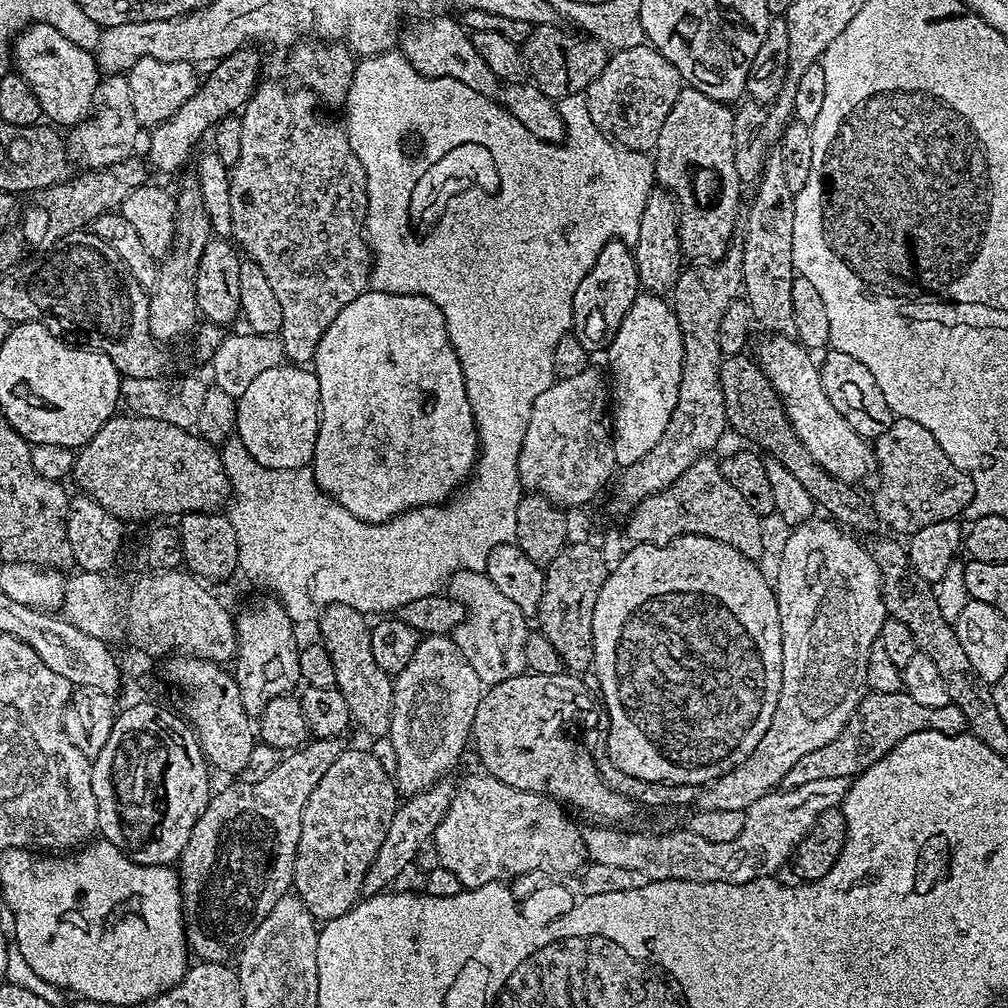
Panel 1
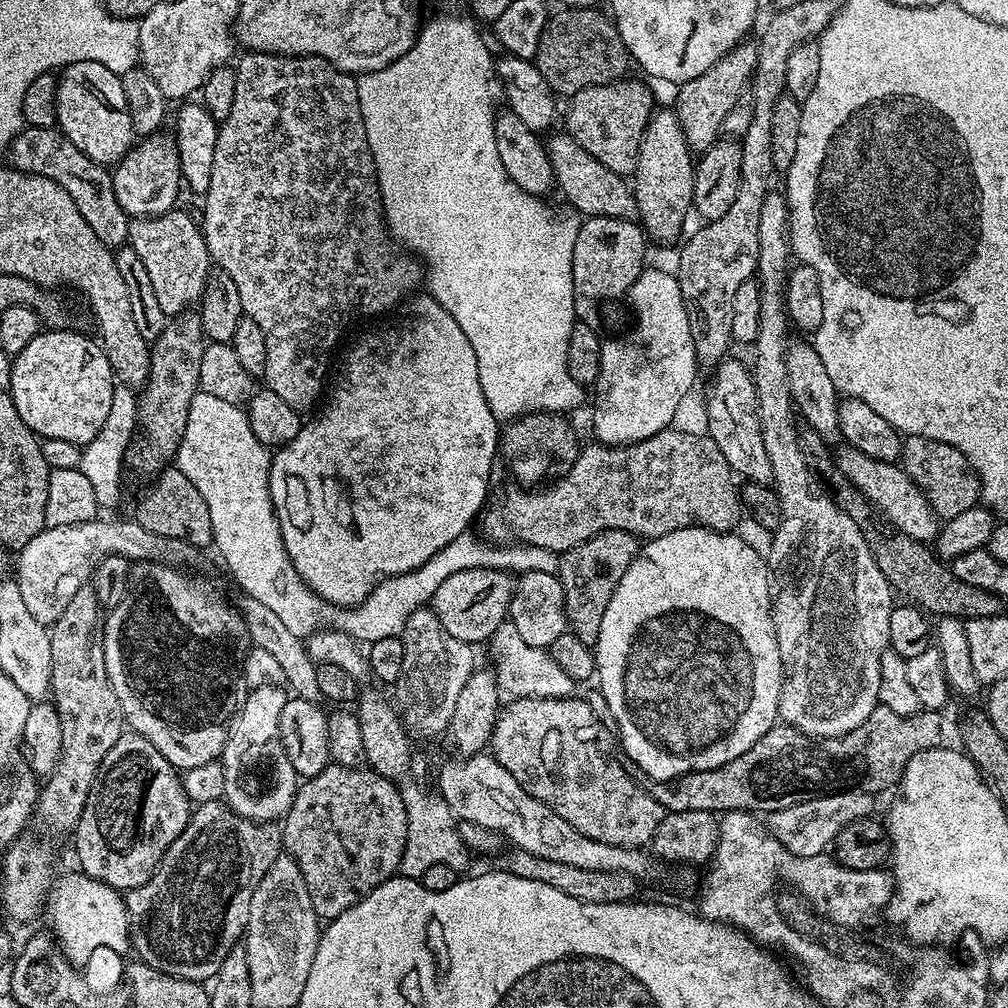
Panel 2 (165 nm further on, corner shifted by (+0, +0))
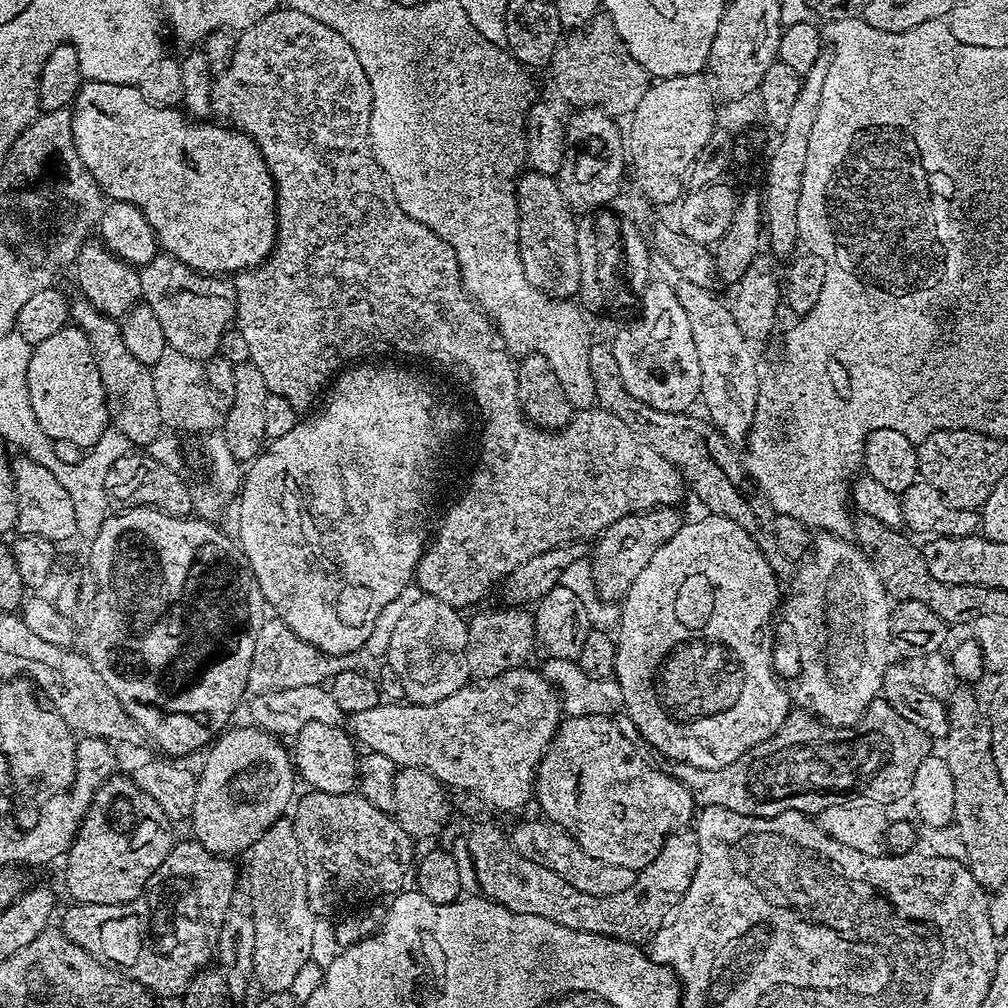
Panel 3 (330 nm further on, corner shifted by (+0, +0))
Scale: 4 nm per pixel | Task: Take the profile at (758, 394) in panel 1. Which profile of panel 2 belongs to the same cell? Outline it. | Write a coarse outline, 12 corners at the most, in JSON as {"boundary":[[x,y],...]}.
{"boundary":[[830,444],[798,450],[854,518],[897,597],[933,617],[999,616],[1005,601],[962,582],[927,543],[885,523],[838,470]]}

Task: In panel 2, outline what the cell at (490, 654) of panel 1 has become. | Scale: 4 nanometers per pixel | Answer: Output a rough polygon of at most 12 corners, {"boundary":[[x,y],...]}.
{"boundary":[[510,622],[490,664],[505,697],[566,698],[574,681]]}

